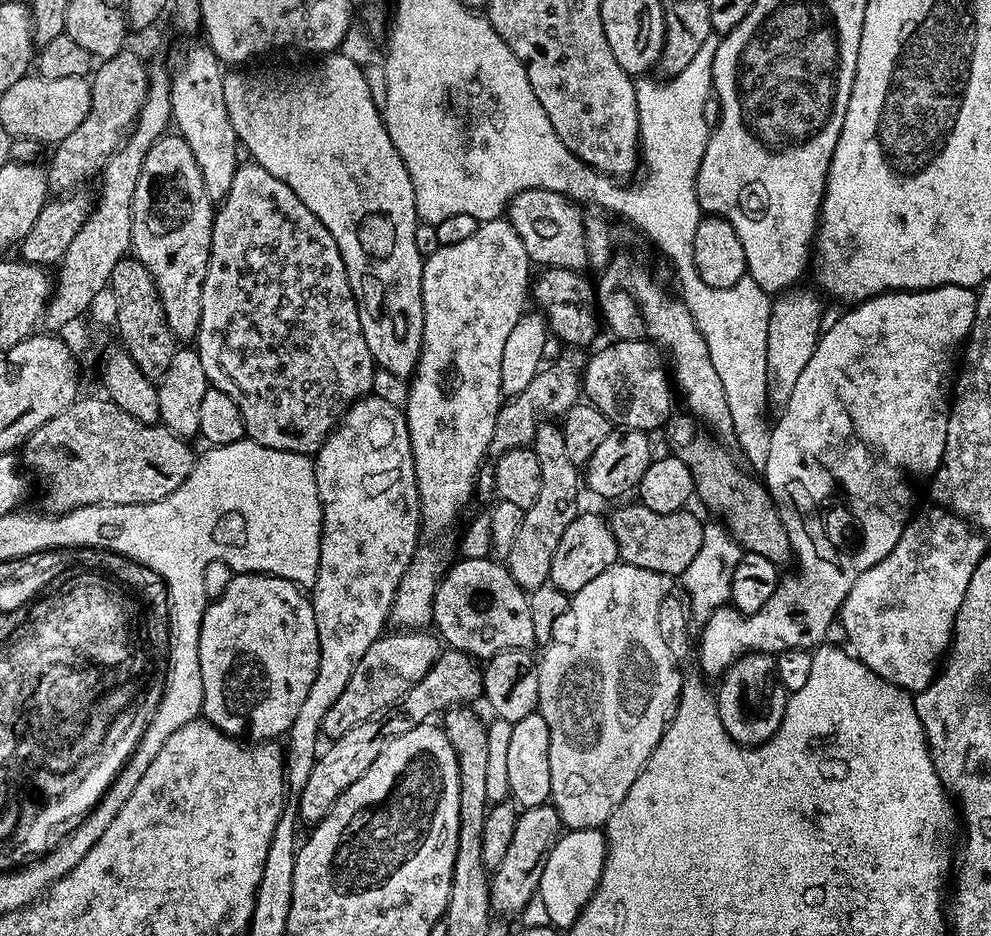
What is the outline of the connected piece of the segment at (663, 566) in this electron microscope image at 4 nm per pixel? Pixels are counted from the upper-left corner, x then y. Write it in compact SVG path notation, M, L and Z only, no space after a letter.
M633 502L625 508L616 508L610 515L610 525L617 542L619 559L630 566L642 566L642 570L654 570L673 578L683 577L694 562L698 550L702 550L705 521L699 520L689 510L658 514L645 504Z

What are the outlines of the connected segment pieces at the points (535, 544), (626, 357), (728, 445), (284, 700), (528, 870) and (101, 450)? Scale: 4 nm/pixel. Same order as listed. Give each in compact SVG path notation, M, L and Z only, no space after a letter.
M548 422L541 424L540 429L536 431L534 451L538 466L542 466L542 490L538 490L538 502L534 502L534 506L525 511L521 525L518 526L517 536L506 557L506 565L514 582L528 594L535 588L549 583L555 550L562 541L566 528L574 522L582 508L582 472L578 465L570 462L569 455L566 454L561 429Z
M620 338L617 339L615 342L617 344L612 344L609 346L609 348L604 348L601 350L601 352L596 352L593 354L593 356L589 355L587 357L586 365L584 368L584 378L582 381L582 392L583 395L586 397L587 403L600 410L602 414L604 414L613 425L619 426L621 429L624 430L635 430L637 432L651 433L653 431L652 428L660 428L663 426L664 423L666 423L665 425L667 425L669 423L668 415L670 415L672 412L672 396L674 397L674 388L673 385L670 383L669 369L667 367L666 369L664 369L664 362L666 366L665 353L661 351L661 349L656 346L656 344L654 344L647 338Z
M696 348L688 352L688 360L670 360L672 380L677 390L685 397L689 412L696 418L705 416L710 423L716 424L720 431L720 449L715 456L683 457L690 474L696 483L695 495L712 512L717 512L725 528L731 532L737 544L744 552L762 554L777 566L784 566L793 559L792 543L786 534L786 526L780 517L780 511L768 493L768 486L744 459L740 447L736 445L736 435L730 422L730 410L724 401L724 391L719 375L710 361L709 354L700 356Z
M242 572L233 575L230 586L222 595L215 597L204 612L204 617L200 623L200 637L198 638L198 662L202 670L203 719L209 720L215 728L220 728L229 735L239 735L240 727L244 727L252 735L249 737L256 742L272 742L283 737L287 733L288 727L294 722L294 718L298 718L298 709L301 708L302 702L306 702L306 694L310 694L310 686L314 686L314 678L318 674L320 646L316 619L314 618L314 606L309 593L301 585L281 576L266 576L255 572Z
M551 803L533 808L523 809L519 813L514 836L507 847L506 858L490 876L490 898L493 913L512 916L520 912L540 891L542 870L546 870L546 858L550 858L550 850L560 841L562 825L558 810Z
M78 398L70 406L66 406L66 410L62 410L62 414L54 414L54 418L50 418L50 422L38 426L38 430L31 432L22 445L22 452L36 459L36 468L44 475L44 480L48 483L48 489L44 492L43 511L48 514L59 514L69 512L71 508L81 508L91 504L149 504L166 498L171 492L178 490L178 486L182 486L182 482L186 482L186 478L192 473L193 466L196 465L197 453L192 453L192 448L188 444L191 443L185 437L174 435L171 430L159 423L143 424L137 418L131 417L126 410L120 409L109 398L102 398L102 400Z

